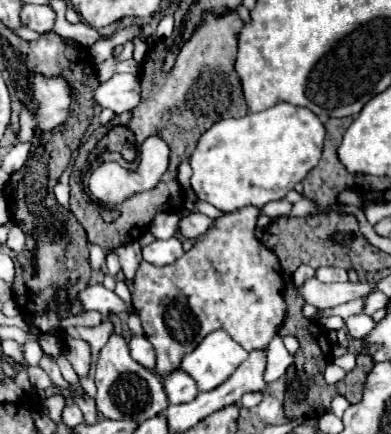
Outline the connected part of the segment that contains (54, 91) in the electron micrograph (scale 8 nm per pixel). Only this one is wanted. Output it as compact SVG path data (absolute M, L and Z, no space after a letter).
M34 75L32 78L34 101L38 102L36 113L28 113L28 108L22 108L20 115L20 129L16 139L20 143L30 141L30 135L34 133L34 127L40 123L46 123L48 129L60 125L68 117L70 107L70 87L62 77L46 79L42 75Z

